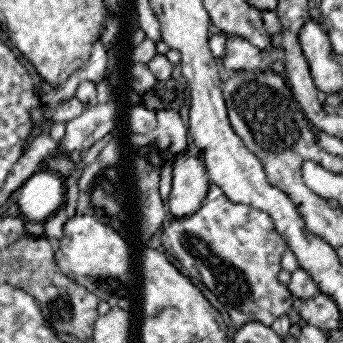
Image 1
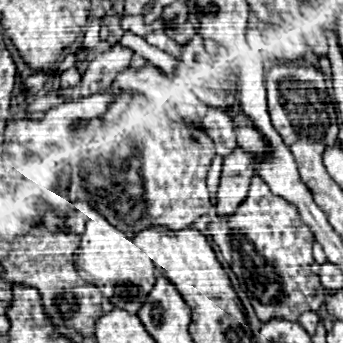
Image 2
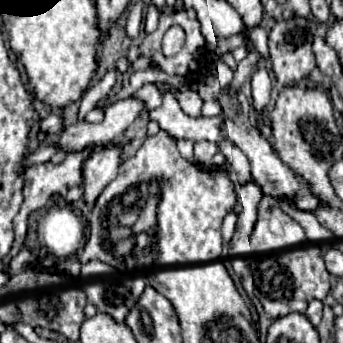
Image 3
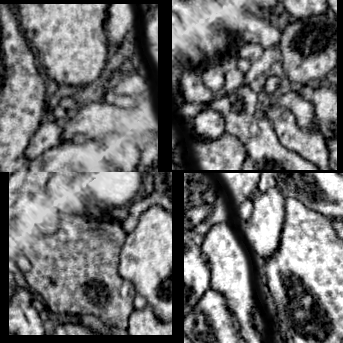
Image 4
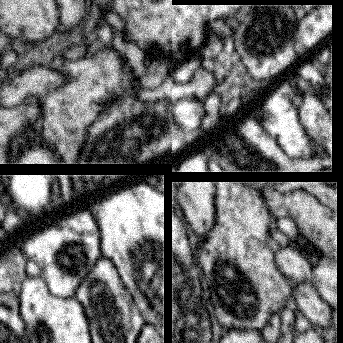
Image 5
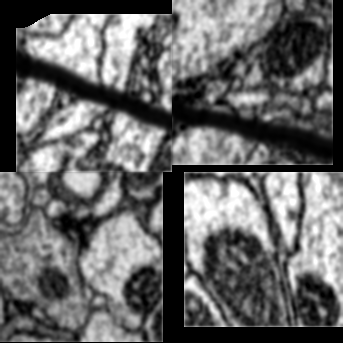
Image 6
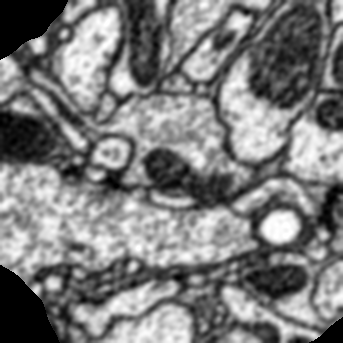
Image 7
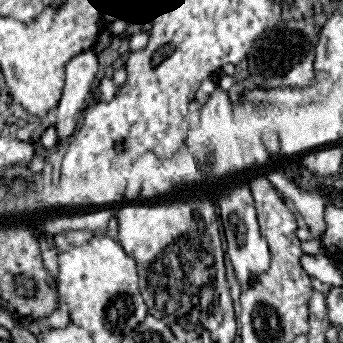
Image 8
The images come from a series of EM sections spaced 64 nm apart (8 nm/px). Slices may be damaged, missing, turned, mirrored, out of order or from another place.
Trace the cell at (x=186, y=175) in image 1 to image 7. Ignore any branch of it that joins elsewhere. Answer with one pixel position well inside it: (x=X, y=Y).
(x=203, y=64)

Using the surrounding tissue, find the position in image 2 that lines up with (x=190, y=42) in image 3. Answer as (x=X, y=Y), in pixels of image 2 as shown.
(x=169, y=3)

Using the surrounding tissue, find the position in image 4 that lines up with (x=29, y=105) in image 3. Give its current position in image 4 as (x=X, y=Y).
(x=48, y=86)

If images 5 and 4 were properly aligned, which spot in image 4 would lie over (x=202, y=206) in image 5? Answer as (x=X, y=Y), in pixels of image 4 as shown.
(x=273, y=238)

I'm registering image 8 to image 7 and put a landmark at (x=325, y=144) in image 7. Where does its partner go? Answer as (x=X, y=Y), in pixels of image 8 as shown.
(x=100, y=279)

